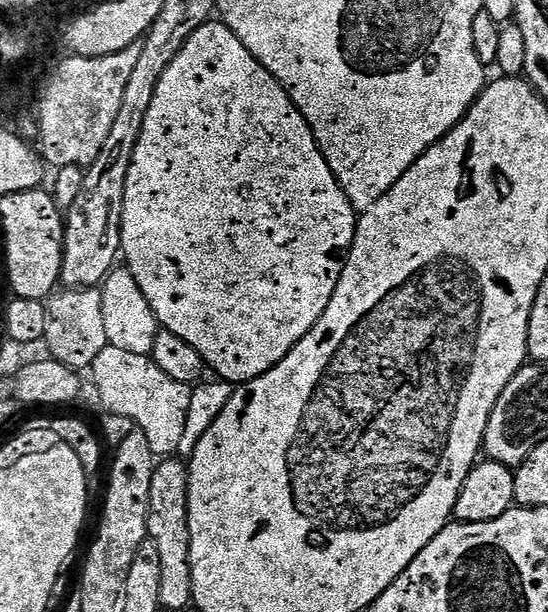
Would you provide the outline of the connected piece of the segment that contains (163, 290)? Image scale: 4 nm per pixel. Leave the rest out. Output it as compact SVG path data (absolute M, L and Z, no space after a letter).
M208 21L203 26L197 28L197 30L188 37L187 43L180 52L177 53L175 60L169 64L160 77L156 92L153 93L152 104L149 105L149 113L145 113L145 125L141 129L141 137L137 141L137 149L133 153L133 161L129 165L129 177L125 185L123 246L121 248L121 255L124 260L127 258L127 263L125 263L126 270L131 271L133 277L137 281L137 285L141 285L141 293L145 293L145 297L153 309L155 318L159 321L160 328L164 331L177 333L177 337L181 337L181 341L193 345L193 349L197 349L197 353L201 353L204 364L206 364L210 370L212 367L212 369L216 371L215 375L226 383L232 385L248 383L257 377L261 377L265 373L269 373L269 369L273 369L309 332L311 332L313 325L317 325L317 321L325 313L325 309L329 305L329 301L333 297L333 293L339 284L339 278L343 272L343 265L347 258L347 253L351 250L351 243L355 240L356 222L357 213L351 207L350 201L345 197L341 185L335 180L335 174L329 169L329 165L325 161L325 157L317 145L315 135L311 131L310 125L308 125L305 121L305 117L297 109L297 105L287 95L287 88L282 87L281 84L255 60L253 53L249 53L249 49L245 49L243 42L241 42L224 23L221 21Z

